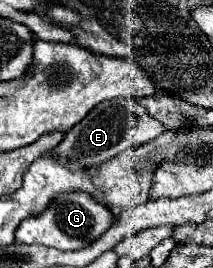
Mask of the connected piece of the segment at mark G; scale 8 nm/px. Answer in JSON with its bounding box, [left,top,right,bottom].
[16,193,114,251]

